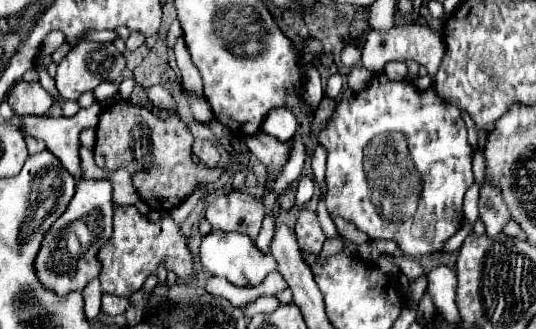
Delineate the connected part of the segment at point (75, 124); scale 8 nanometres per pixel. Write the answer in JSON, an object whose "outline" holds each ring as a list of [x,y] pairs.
{"outline":[[[94,102],[92,108],[80,110],[72,118],[50,118],[50,116],[24,116],[20,130],[24,136],[32,136],[36,140],[44,140],[46,148],[62,162],[62,166],[72,174],[80,176],[80,158],[78,134],[84,128],[94,128],[98,122],[100,106]]]}

